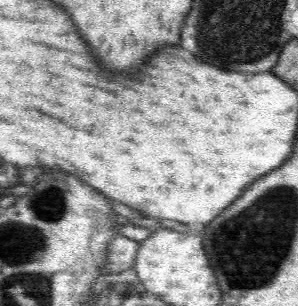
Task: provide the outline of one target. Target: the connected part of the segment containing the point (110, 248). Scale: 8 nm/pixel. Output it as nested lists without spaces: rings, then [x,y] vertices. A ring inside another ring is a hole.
[[[118,235],[105,243],[105,256],[99,273],[119,273],[133,267],[133,257],[137,251],[137,241]]]

